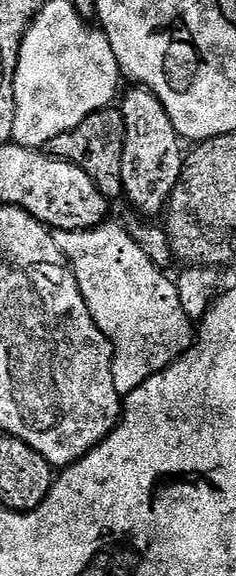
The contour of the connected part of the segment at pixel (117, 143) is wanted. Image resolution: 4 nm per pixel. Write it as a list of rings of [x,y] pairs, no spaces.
[[[108,108],[93,112],[93,116],[81,120],[81,124],[77,124],[77,128],[73,128],[69,132],[61,132],[61,136],[49,140],[45,150],[52,158],[60,158],[62,162],[68,162],[81,168],[81,172],[85,172],[89,176],[89,180],[93,180],[93,184],[97,184],[97,188],[108,200],[115,200],[115,198],[124,197],[121,178],[121,160],[124,148],[125,120],[122,109]]]

